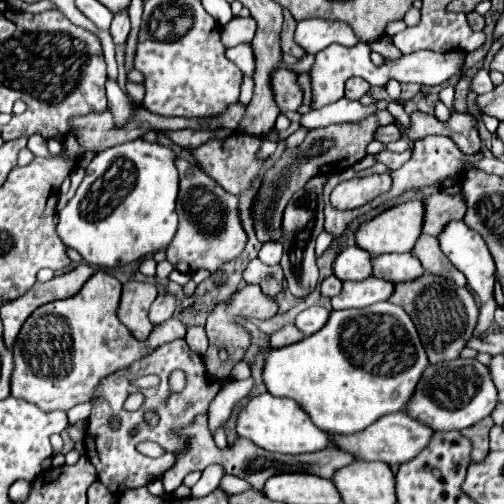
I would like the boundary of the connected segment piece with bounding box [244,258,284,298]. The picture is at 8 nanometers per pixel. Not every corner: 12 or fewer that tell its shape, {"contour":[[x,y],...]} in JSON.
{"contour":[[254,258],[244,270],[248,284],[258,284],[272,298],[282,290],[280,266]]}

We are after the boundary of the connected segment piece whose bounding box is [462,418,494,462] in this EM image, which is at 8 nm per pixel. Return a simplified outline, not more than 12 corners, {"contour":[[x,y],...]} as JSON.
{"contour":[[492,418],[480,420],[462,434],[474,444],[472,462],[488,456]]}

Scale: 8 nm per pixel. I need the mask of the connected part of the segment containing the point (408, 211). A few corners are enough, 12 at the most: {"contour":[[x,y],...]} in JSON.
{"contour":[[420,200],[362,222],[356,244],[376,254],[410,252],[422,232]]}

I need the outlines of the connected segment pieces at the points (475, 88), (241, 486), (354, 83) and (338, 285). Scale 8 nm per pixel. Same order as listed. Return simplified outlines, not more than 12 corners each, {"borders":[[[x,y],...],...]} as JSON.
{"borders":[[[486,68],[474,74],[470,92],[486,94],[494,88]],[[225,475],[220,486],[234,495],[251,489],[248,482],[237,476]],[[362,78],[346,82],[346,98],[360,100],[370,84]],[[334,276],[320,284],[326,298],[336,296],[342,290],[342,282]]]}

